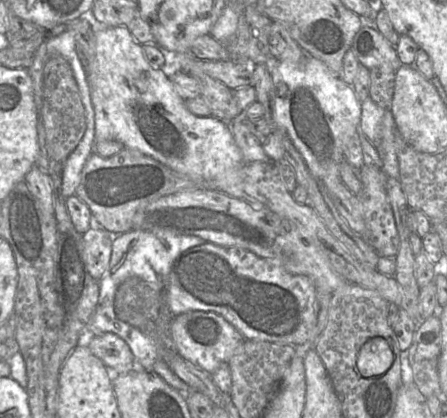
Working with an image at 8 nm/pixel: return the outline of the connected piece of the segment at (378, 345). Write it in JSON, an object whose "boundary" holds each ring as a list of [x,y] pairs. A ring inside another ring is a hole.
{"boundary":[[[375,337],[361,347],[357,368],[365,378],[380,377],[391,368],[394,359],[395,355],[387,340]]]}

